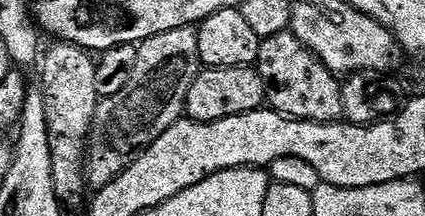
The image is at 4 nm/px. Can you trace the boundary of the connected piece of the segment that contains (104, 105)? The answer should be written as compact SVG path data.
M181 27L142 42L137 48L137 64L129 83L117 95L100 100L91 136L87 138L85 158L85 180L92 190L113 183L121 171L128 169L184 116L189 87L193 87L193 79L197 79L201 68L198 38L194 28Z

